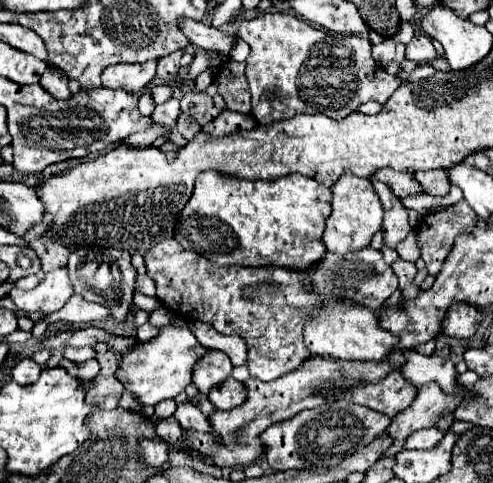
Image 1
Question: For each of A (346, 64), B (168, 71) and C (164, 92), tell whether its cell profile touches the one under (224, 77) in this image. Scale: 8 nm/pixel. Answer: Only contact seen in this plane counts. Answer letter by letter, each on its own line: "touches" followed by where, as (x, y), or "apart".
A: touches (248, 87)
B: apart
C: apart

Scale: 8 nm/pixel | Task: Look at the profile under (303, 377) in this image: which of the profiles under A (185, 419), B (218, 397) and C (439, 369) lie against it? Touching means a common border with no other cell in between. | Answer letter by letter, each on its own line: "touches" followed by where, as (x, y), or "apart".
A: touches (199, 431)
B: touches (239, 404)
C: touches (401, 362)

